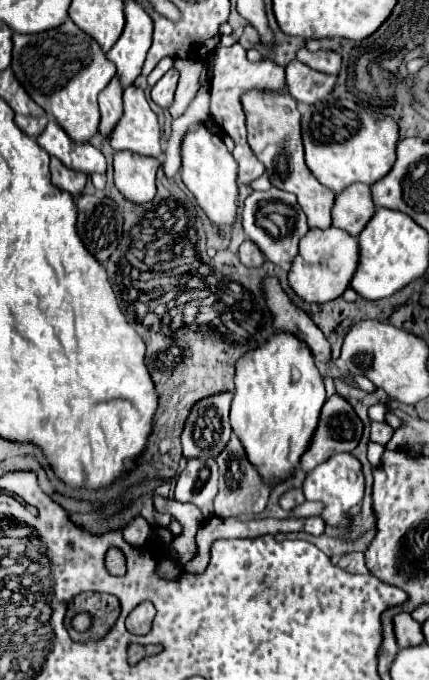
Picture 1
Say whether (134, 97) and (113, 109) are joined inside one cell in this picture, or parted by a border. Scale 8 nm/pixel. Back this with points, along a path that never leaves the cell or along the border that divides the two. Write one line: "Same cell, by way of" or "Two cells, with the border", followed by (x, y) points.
Two cells, with the border (108, 139), (109, 136), (113, 133), (115, 126), (117, 126), (117, 124), (121, 121), (121, 118), (123, 117), (124, 110), (122, 95), (124, 91)

